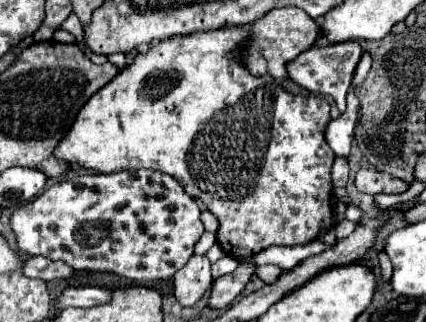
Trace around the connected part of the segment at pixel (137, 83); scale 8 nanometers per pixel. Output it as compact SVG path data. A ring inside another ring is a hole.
M233 26L233 28L223 28L223 30L213 30L211 34L189 34L187 38L167 38L155 46L151 46L145 54L137 54L133 64L129 64L125 70L121 70L107 86L103 86L99 92L95 92L83 110L75 116L75 122L71 124L71 130L67 136L59 142L55 148L55 158L69 162L71 166L81 166L91 172L121 172L121 170L139 170L139 168L151 168L165 172L173 176L189 196L203 200L203 204L219 218L219 230L217 230L217 240L223 246L227 254L233 258L251 258L255 252L265 250L267 246L281 244L281 246L297 246L297 244L307 244L319 236L319 232L327 230L333 226L335 216L333 208L329 204L329 194L331 194L331 166L335 160L333 150L325 142L325 128L331 120L329 114L329 102L321 96L295 96L283 90L281 86L275 84L271 76L251 76L247 68L233 60L229 52L237 50L243 40L247 38L249 30L243 26Z

